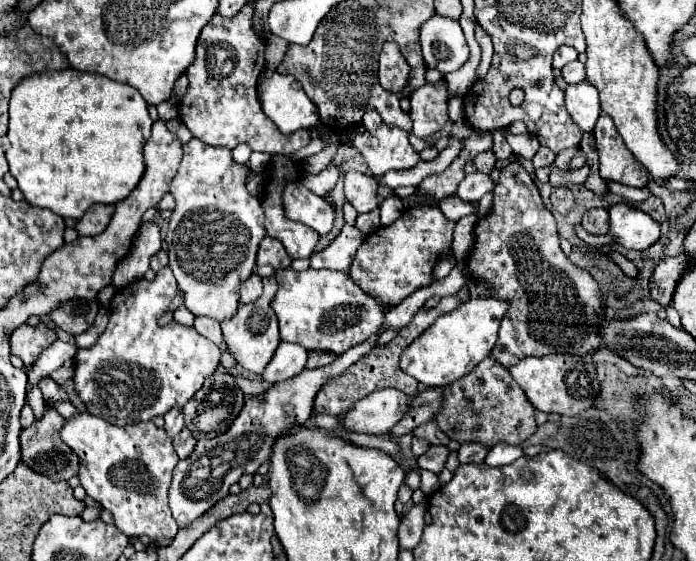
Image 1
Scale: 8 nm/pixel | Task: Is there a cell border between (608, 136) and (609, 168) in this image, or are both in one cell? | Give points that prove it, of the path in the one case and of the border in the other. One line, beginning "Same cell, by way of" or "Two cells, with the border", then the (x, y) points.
Same cell, by way of (604, 152)

